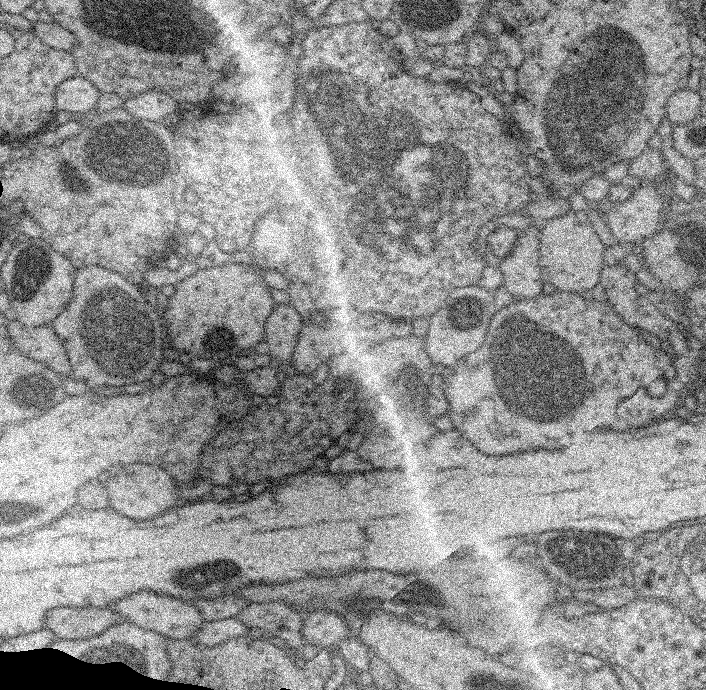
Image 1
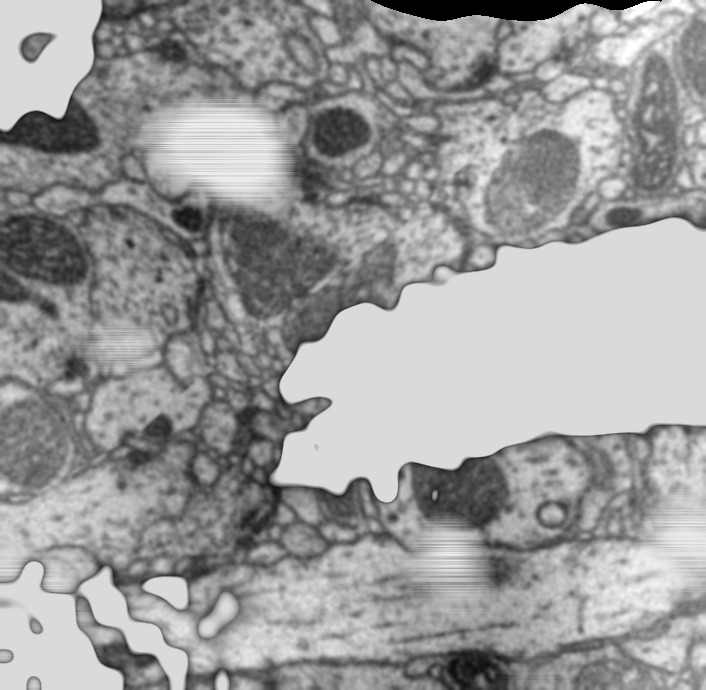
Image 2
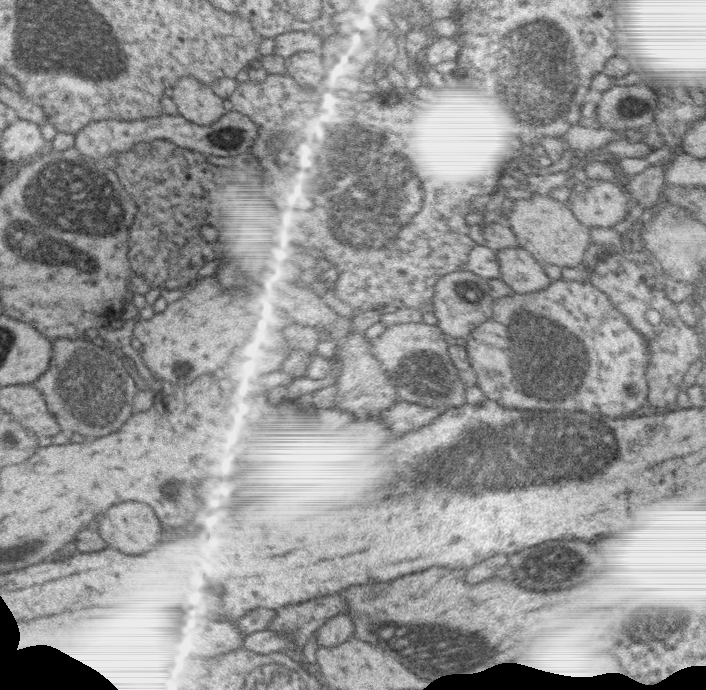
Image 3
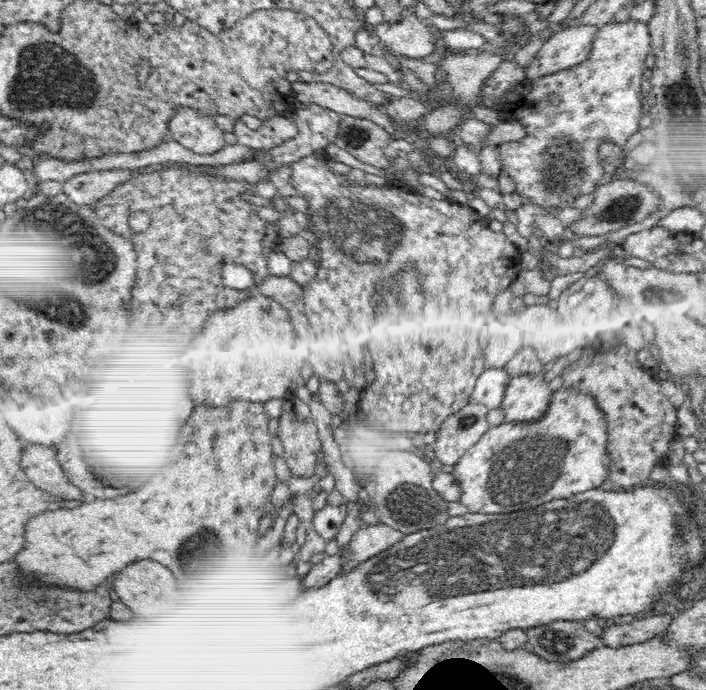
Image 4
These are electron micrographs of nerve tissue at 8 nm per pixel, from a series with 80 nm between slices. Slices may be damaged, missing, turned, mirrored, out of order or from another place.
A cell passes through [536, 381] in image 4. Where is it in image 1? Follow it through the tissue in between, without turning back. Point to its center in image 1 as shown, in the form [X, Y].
[522, 272]

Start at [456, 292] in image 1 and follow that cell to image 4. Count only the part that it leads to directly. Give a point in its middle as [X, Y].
[464, 431]

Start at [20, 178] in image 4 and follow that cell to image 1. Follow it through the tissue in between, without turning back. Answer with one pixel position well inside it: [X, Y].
[78, 95]

